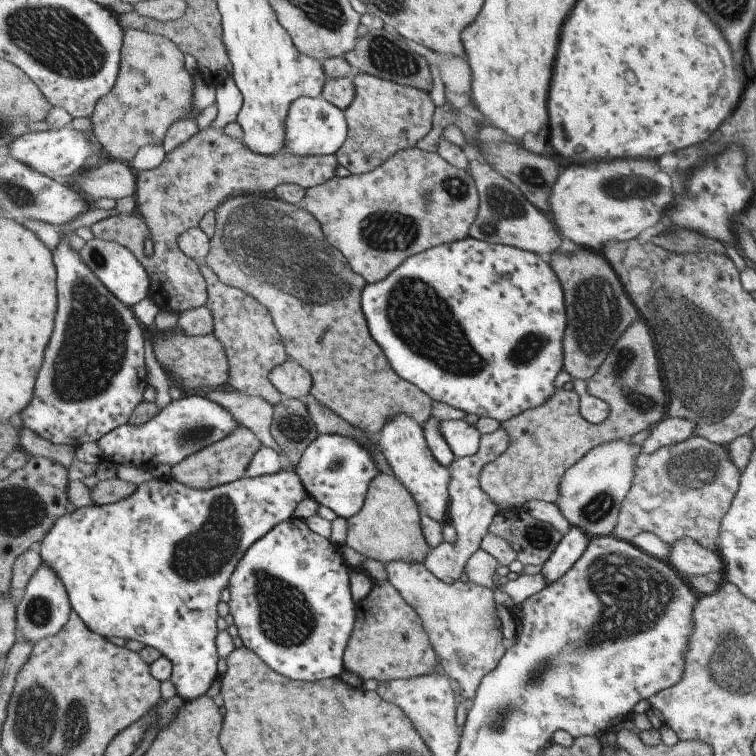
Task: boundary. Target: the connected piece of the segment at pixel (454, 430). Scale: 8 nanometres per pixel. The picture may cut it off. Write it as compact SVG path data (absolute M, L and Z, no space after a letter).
M447 420L439 422L439 428L456 458L469 457L479 453L482 435L469 422Z

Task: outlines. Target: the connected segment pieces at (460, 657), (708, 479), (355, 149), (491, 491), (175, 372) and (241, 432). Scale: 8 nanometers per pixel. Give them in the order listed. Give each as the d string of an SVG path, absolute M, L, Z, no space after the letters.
M393 560L385 563L384 567L387 579L421 616L447 676L459 683L460 694L470 704L477 696L483 678L499 666L507 651L503 626L497 616L494 589L462 580L447 584L436 578L423 562Z
M691 436L679 444L664 446L653 452L637 456L635 466L635 481L625 500L619 521L613 536L627 542L632 542L639 534L653 532L668 544L677 542L679 538L687 537L707 550L717 551L717 534L720 532L720 521L730 508L730 502L738 490L739 469L731 463L731 456L727 456L723 445L712 443L702 436Z
M365 74L353 77L357 90L353 104L346 112L350 133L347 142L335 155L341 167L353 175L366 174L379 168L401 150L414 148L433 128L435 102L426 91Z
M638 319L623 334L598 374L588 381L588 391L593 397L601 402L605 400L610 405L609 418L604 422L592 424L583 418L579 394L573 389L567 391L560 388L541 406L501 424L511 438L509 448L495 462L487 464L479 478L481 488L499 506L500 511L523 509L527 502L536 499L557 502L561 498L561 478L597 446L615 440L629 440L631 436L653 428L669 416L671 390L668 389L663 360L659 358L659 342L655 342L651 322Z
M171 330L165 334L151 332L150 335L154 340L157 359L171 374L171 380L180 390L199 390L202 386L209 389L221 388L229 383L229 376L232 376L231 365L223 343L215 333L207 336L189 336L183 331Z
M240 425L233 434L229 434L224 440L215 445L207 446L207 448L189 456L181 464L173 467L170 478L185 484L185 486L195 488L195 490L206 490L230 484L246 477L248 467L263 446L262 440L253 430Z

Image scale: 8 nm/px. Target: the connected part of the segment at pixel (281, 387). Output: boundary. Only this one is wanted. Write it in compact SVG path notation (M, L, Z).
M289 359L281 366L275 368L271 374L271 383L284 396L305 400L314 386L314 378L309 370Z

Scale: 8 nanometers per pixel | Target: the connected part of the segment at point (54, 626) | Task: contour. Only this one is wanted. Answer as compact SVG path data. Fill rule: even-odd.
M42 564L30 579L24 592L18 604L18 630L21 637L36 644L43 638L60 633L66 627L67 622L70 622L71 614L75 612L72 608L70 594L58 572L49 564Z

